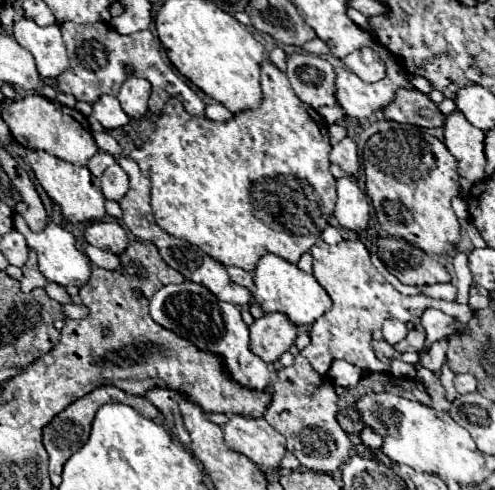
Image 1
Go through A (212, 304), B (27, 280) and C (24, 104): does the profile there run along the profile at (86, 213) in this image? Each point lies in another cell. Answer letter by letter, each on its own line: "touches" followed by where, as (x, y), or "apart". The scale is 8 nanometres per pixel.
A: apart
B: apart
C: touches (57, 157)

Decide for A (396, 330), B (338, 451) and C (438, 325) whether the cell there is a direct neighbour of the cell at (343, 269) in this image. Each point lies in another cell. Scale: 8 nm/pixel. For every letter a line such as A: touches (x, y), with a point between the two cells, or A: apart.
A: touches (393, 319)
B: touches (311, 365)
C: touches (436, 308)

